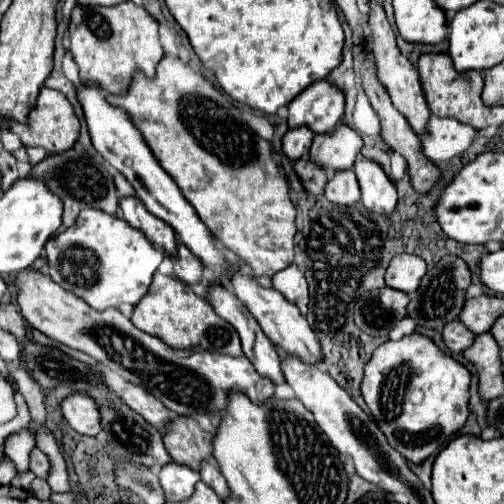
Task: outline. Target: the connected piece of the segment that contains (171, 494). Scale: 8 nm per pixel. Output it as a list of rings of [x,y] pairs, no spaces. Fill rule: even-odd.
[[[169,462],[161,468],[159,480],[165,492],[165,498],[169,502],[183,502],[195,492],[195,484],[201,480],[199,472],[193,472],[187,466],[181,466],[177,462]]]

